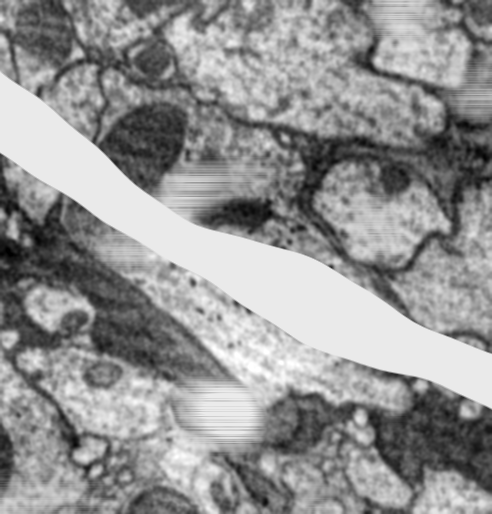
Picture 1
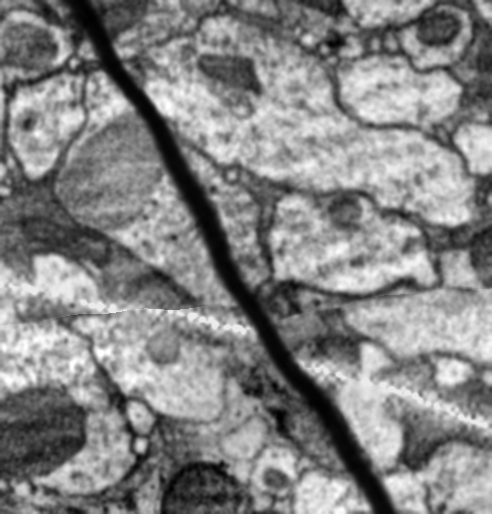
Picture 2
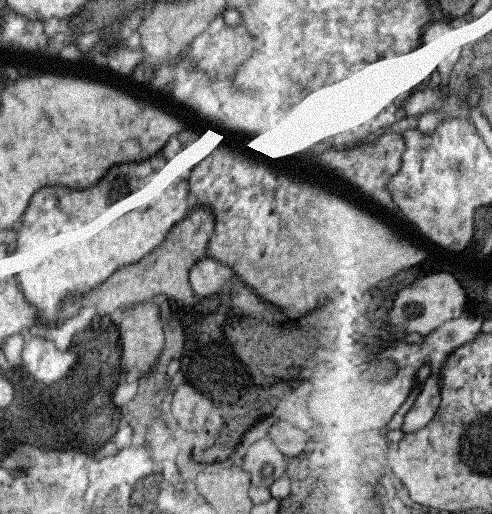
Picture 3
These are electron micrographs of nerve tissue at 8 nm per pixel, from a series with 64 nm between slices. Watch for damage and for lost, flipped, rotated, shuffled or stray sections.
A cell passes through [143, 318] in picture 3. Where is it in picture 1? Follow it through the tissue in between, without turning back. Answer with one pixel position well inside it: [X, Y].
[371, 478]

